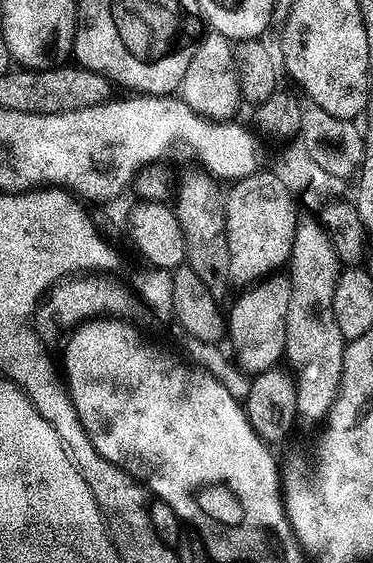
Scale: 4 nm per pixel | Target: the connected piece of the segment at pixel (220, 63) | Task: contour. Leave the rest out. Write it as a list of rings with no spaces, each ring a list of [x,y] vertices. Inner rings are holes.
[[[206,30],[197,40],[197,48],[191,57],[191,65],[187,65],[187,73],[183,73],[183,81],[179,88],[179,98],[195,113],[204,115],[206,119],[229,121],[234,118],[237,106],[243,103],[241,86],[237,80],[237,71],[233,67],[233,43],[218,31]]]

